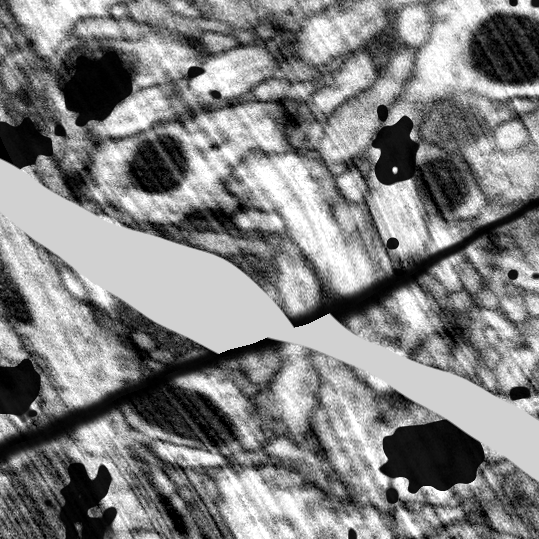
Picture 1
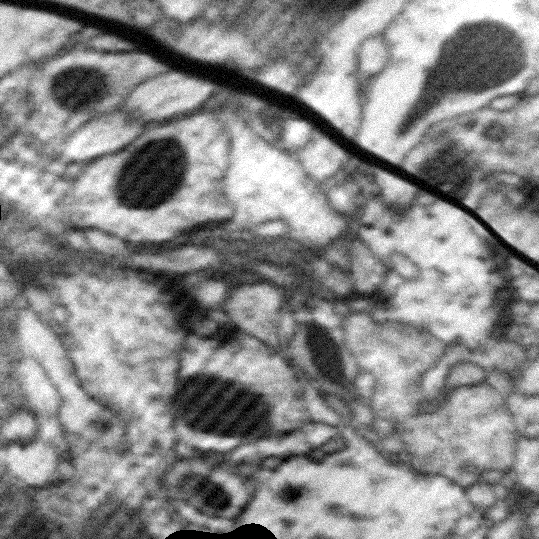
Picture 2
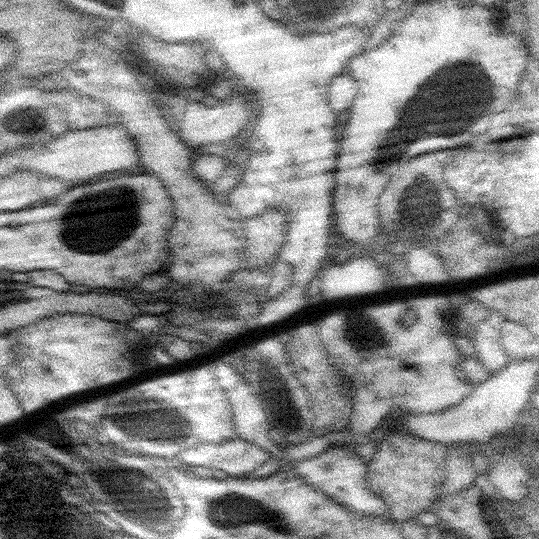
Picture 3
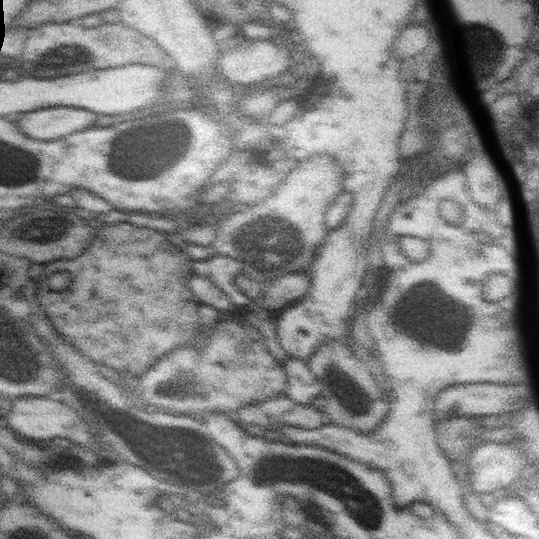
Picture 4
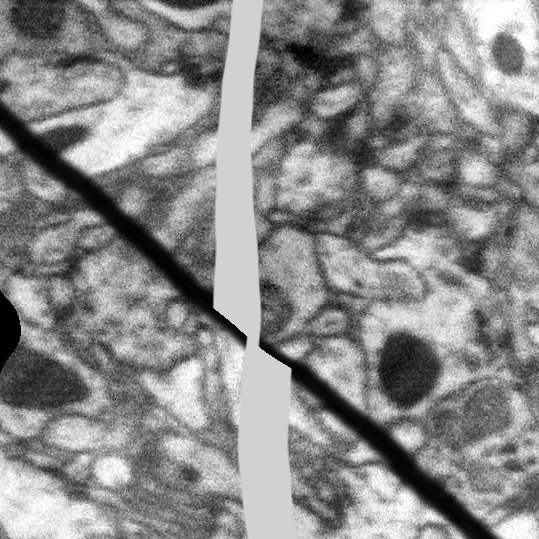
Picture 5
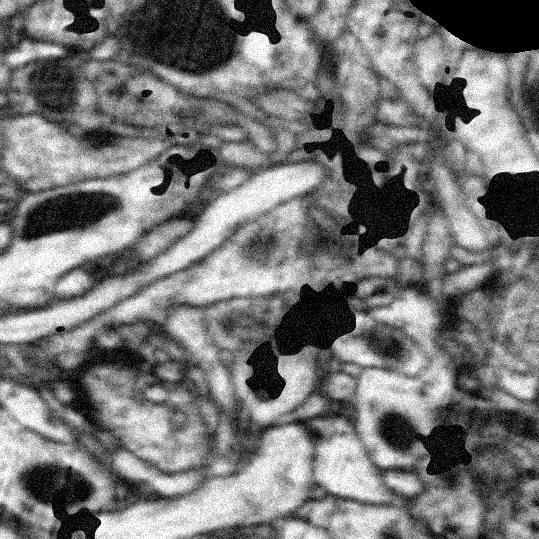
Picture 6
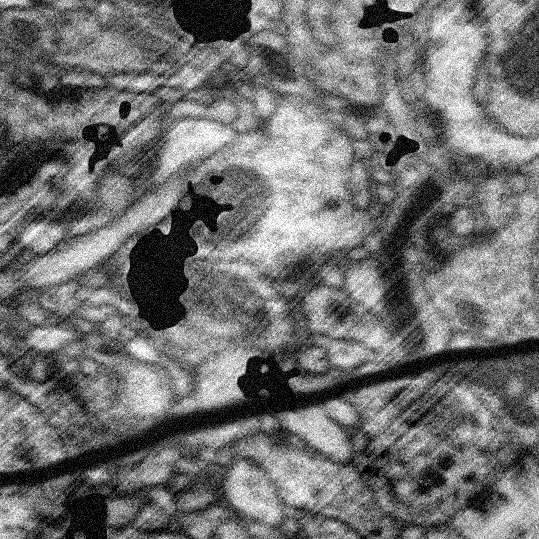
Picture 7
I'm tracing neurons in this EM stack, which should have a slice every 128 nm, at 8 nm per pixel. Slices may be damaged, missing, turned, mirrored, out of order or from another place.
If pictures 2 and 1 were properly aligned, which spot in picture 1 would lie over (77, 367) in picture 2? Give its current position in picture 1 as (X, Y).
(51, 394)

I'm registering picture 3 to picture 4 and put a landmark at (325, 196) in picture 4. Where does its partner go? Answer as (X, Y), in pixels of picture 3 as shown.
(261, 271)

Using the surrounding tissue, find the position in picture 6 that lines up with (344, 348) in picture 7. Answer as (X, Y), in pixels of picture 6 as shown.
(380, 376)

